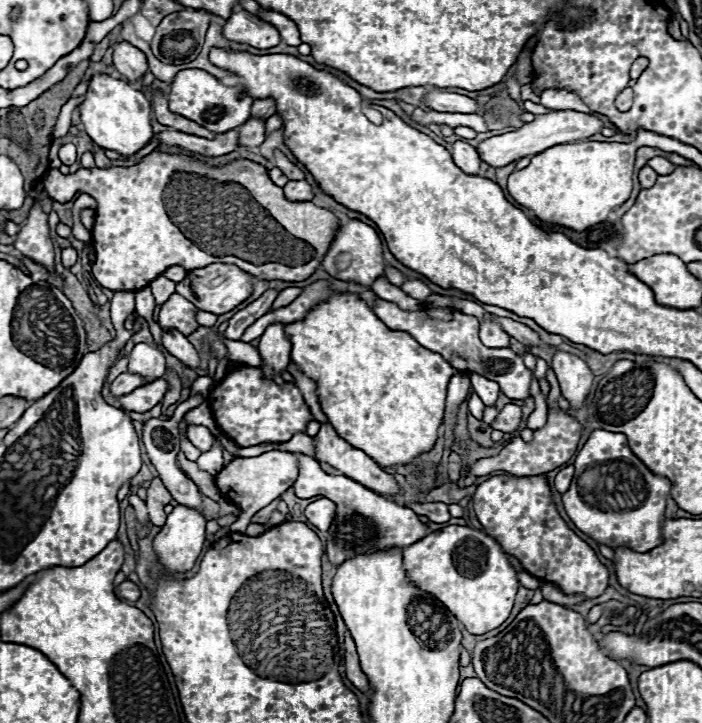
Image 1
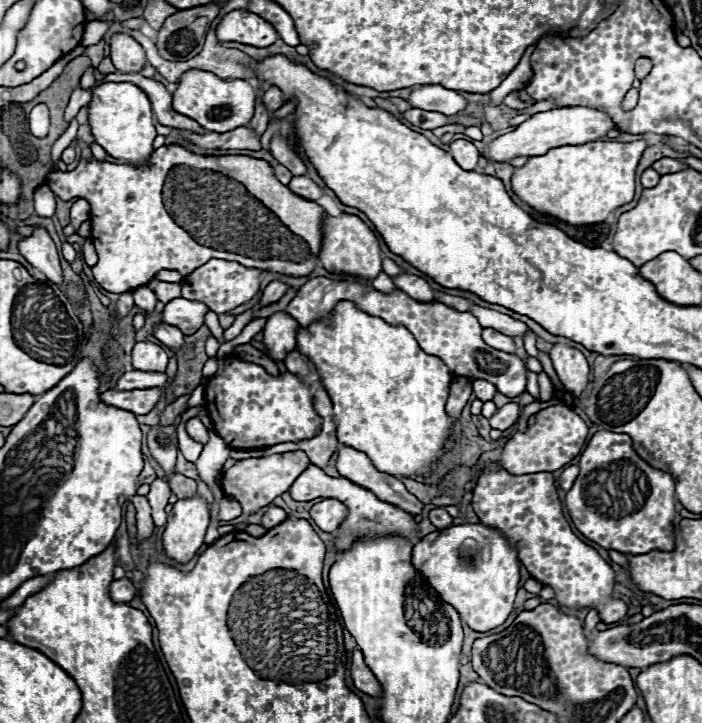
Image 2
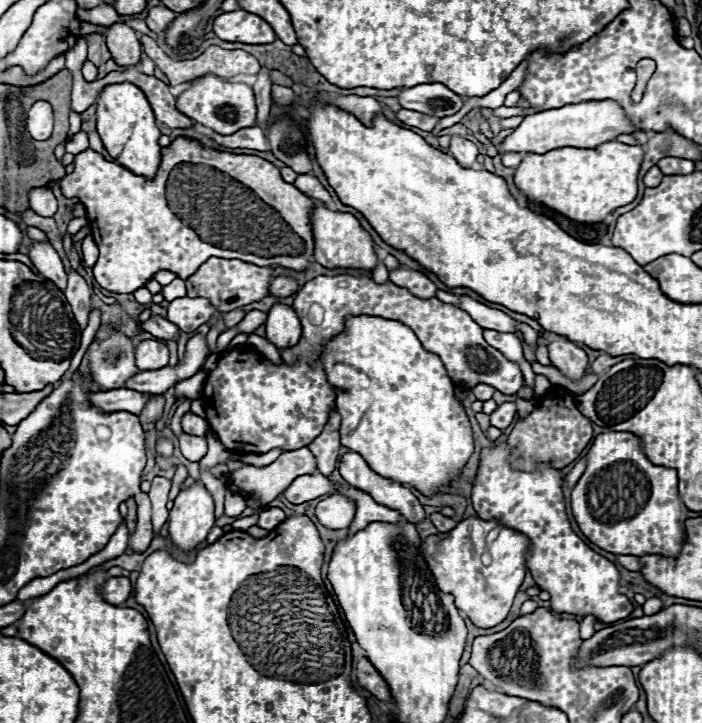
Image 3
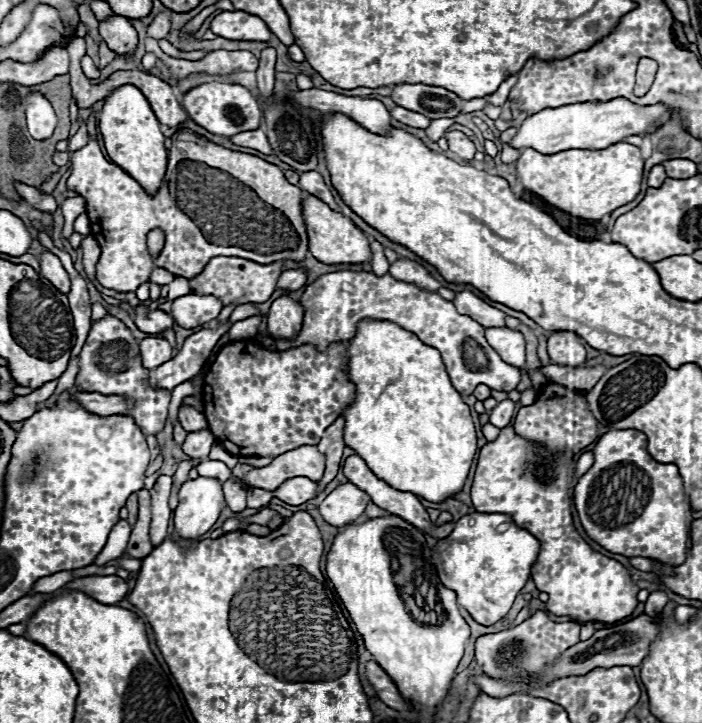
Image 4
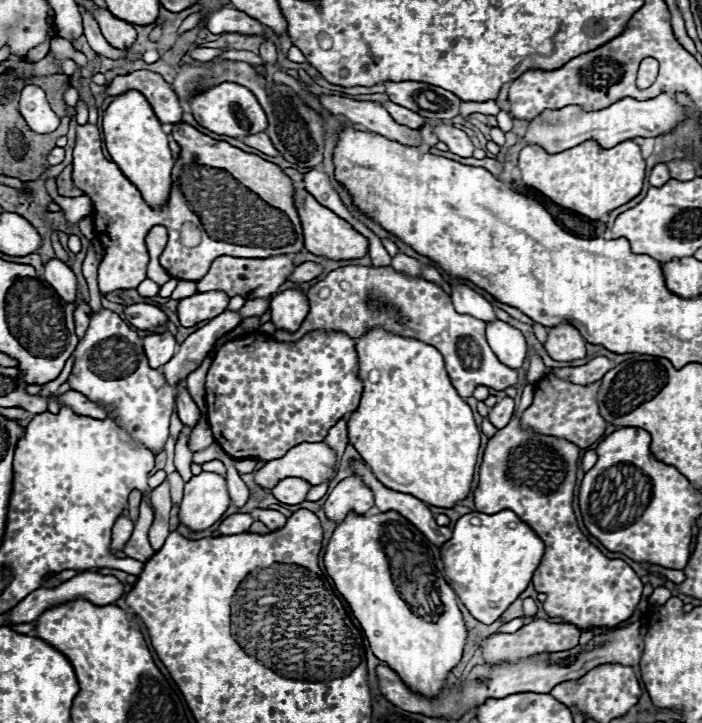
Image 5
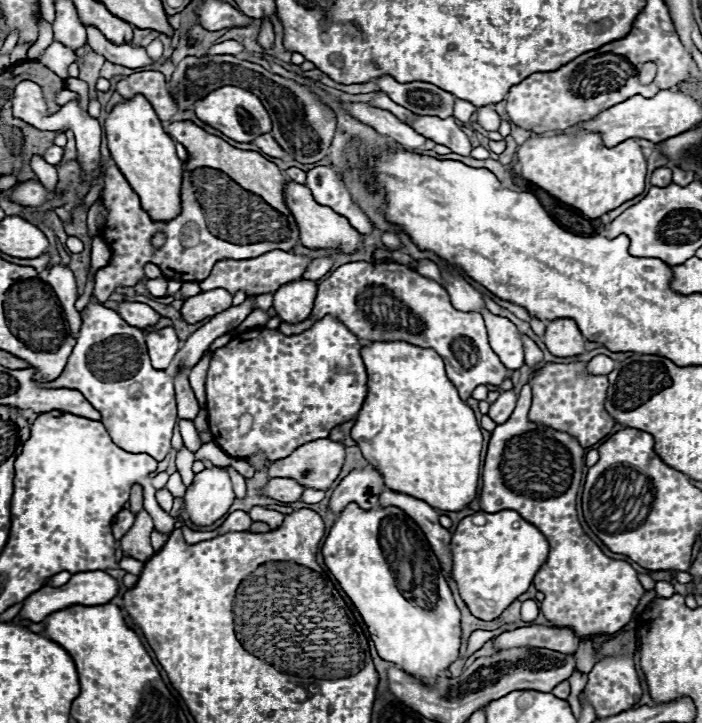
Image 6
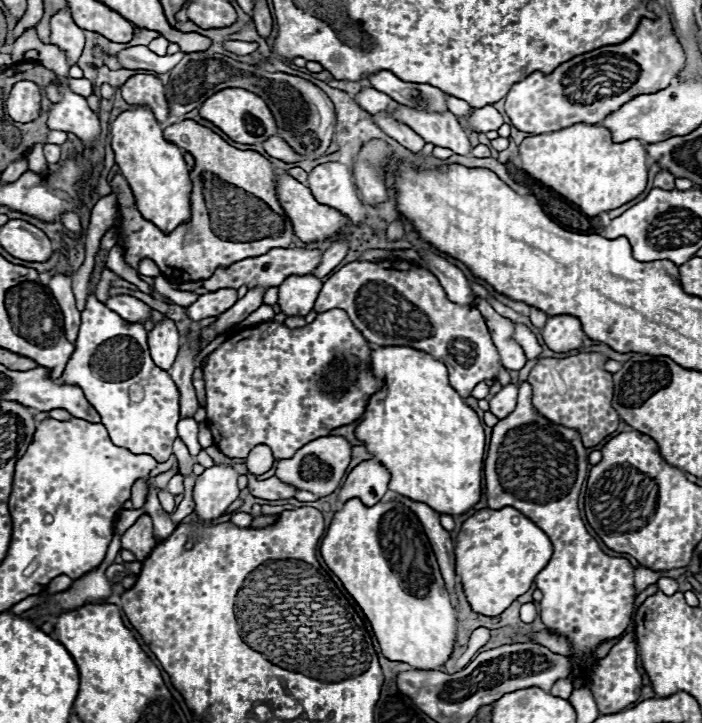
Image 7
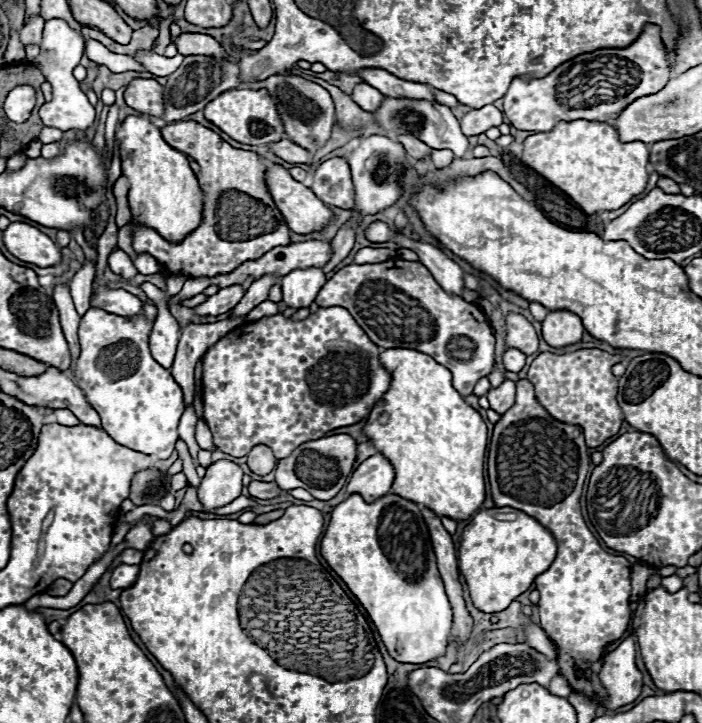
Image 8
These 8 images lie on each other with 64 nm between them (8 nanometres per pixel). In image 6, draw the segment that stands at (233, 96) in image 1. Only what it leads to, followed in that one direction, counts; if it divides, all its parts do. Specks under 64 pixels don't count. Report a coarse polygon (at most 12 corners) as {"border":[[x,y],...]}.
{"border":[[222,86],[194,104],[202,122],[250,144],[272,132],[260,98]]}

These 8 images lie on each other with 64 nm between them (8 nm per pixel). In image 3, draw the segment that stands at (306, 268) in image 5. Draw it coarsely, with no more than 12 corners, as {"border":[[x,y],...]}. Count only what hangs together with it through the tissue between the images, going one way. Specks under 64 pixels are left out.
{"border":[[292,276],[272,280],[270,294],[286,298],[298,292],[298,282]]}

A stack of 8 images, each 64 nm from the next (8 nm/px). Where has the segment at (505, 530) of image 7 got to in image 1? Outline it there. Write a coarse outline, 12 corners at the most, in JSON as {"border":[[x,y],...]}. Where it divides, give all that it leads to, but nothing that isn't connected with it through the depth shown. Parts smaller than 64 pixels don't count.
{"border":[[446,526],[404,552],[414,586],[472,634],[498,628],[520,588],[484,530]]}

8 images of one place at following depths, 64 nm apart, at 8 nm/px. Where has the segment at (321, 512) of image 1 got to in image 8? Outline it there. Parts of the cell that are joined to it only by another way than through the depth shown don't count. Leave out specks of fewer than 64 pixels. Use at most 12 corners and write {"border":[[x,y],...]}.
{"border":[[382,454],[364,460],[348,494],[368,502],[390,492],[394,466]]}

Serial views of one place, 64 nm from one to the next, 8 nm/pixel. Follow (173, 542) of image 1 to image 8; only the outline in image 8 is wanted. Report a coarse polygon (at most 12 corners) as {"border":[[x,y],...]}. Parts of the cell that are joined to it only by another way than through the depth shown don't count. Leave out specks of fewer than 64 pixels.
{"border":[[230,460],[206,468],[198,498],[206,510],[242,494],[244,470]]}

